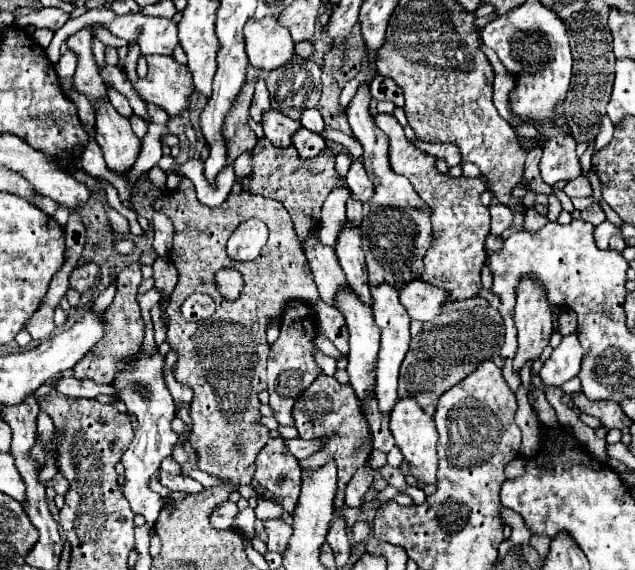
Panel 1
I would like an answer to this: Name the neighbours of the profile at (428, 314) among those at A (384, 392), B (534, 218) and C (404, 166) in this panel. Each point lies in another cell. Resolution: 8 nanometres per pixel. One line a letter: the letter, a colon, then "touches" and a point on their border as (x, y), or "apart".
A: touches (403, 305)
B: apart
C: touches (434, 287)

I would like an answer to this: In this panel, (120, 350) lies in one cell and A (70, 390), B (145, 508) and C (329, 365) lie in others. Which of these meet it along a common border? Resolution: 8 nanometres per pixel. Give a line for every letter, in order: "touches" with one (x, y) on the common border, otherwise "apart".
A: touches (92, 379)
B: touches (128, 368)
C: apart

